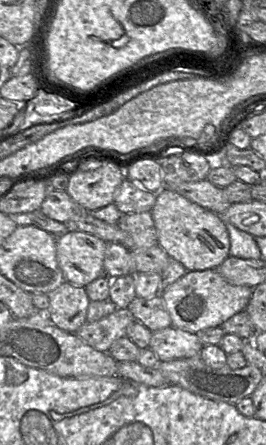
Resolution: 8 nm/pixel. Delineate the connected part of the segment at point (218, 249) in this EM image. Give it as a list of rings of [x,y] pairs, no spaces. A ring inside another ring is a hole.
[[[160,189],[151,215],[157,230],[158,245],[187,271],[216,269],[229,257],[230,240],[223,219],[171,189]]]

